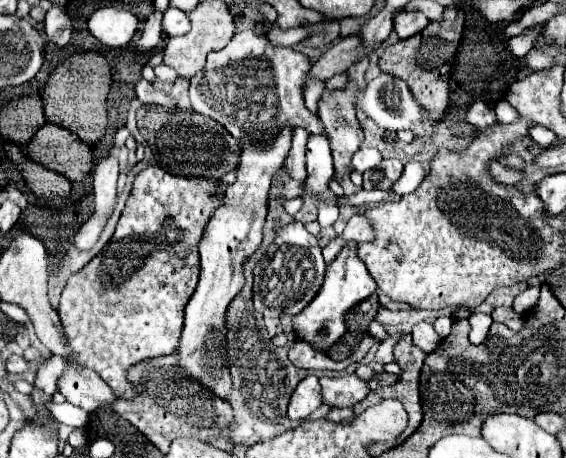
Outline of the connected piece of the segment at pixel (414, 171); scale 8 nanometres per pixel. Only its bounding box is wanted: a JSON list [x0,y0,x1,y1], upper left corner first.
[392,157,424,195]

